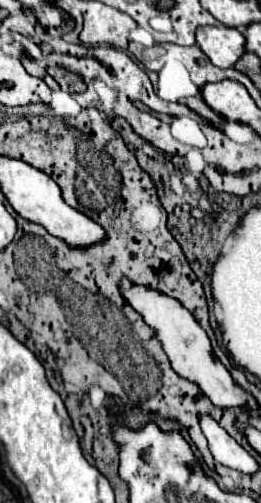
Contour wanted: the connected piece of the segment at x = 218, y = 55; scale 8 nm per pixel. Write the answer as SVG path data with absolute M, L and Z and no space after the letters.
M225 25L197 27L195 41L217 67L233 67L235 61L245 53L243 35L237 29Z

